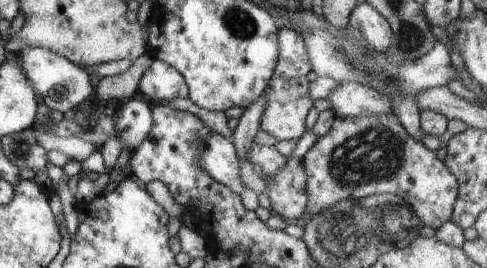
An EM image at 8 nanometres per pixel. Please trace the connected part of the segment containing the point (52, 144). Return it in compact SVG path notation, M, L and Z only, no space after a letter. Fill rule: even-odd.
M56 116L56 126L48 128L46 132L34 131L38 139L38 144L42 145L47 152L51 150L61 150L69 158L73 158L81 163L86 160L96 147L76 134L85 131L80 128L73 119L68 116Z

